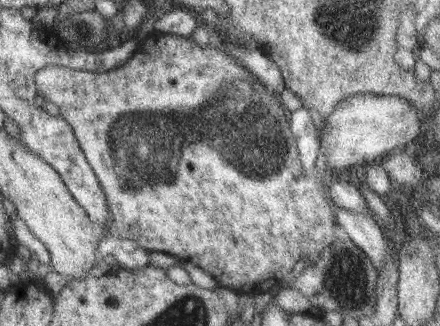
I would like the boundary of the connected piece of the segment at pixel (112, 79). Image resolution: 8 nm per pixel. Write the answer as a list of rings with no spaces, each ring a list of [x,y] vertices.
[[[172,34],[148,38],[122,67],[97,74],[48,66],[36,72],[35,86],[41,101],[56,105],[60,109],[60,117],[72,127],[88,164],[91,164],[92,171],[104,190],[110,217],[108,229],[98,230],[99,240],[106,236],[132,240],[140,248],[165,252],[199,266],[211,274],[219,285],[231,288],[238,294],[256,294],[275,291],[281,282],[288,281],[292,268],[300,258],[305,259],[306,267],[314,265],[320,253],[342,233],[326,200],[323,183],[302,169],[298,149],[290,132],[288,110],[280,102],[279,95],[269,92],[260,80],[247,72],[242,62],[224,52],[222,44],[199,46],[190,37]]]

